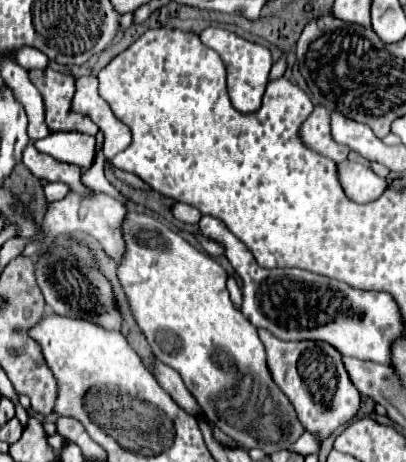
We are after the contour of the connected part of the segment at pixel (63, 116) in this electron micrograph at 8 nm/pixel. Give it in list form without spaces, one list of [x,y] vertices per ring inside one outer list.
[[[52,68],[44,70],[30,70],[30,80],[38,88],[38,92],[44,98],[46,108],[46,124],[54,132],[84,132],[96,136],[98,126],[84,114],[72,110],[72,98],[74,98],[74,78],[60,74]]]

